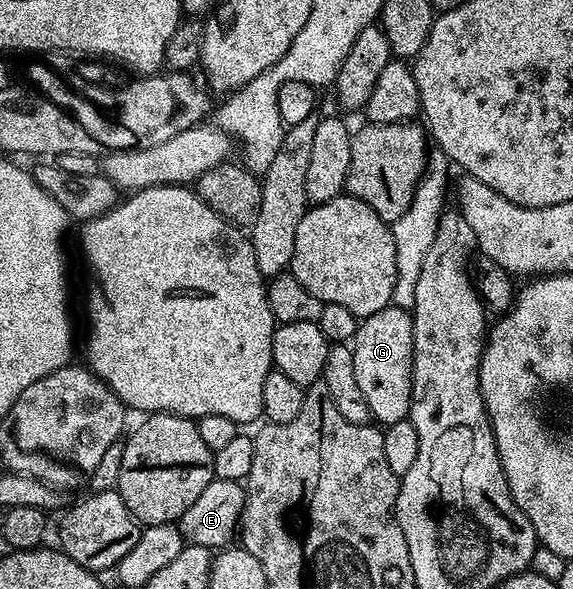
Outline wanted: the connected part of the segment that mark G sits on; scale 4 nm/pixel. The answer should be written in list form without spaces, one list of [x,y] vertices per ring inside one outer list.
[[[390,303],[383,311],[364,318],[351,342],[355,383],[367,399],[370,418],[387,427],[409,416],[413,394],[413,315],[408,309]]]

